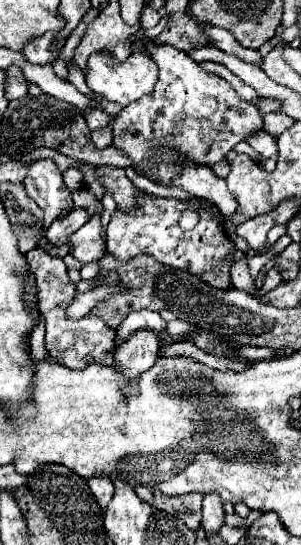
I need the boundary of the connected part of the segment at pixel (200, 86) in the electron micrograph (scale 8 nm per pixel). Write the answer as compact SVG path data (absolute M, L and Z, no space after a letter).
M149 38L145 50L159 68L155 92L129 104L113 118L113 144L123 150L137 168L143 168L155 150L175 150L181 158L213 166L225 160L225 154L233 150L237 142L261 130L263 116L259 110L239 98L221 76L205 72L191 56L169 44L157 44Z

